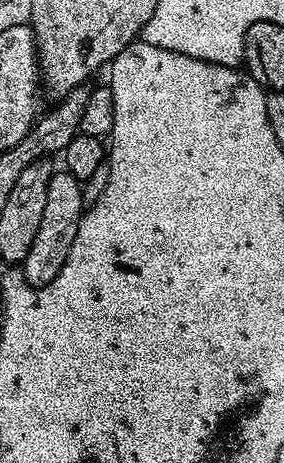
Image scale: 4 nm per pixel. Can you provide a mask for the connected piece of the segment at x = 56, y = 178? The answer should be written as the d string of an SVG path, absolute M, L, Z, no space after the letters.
M64 168L58 169L51 176L51 184L47 184L47 205L43 212L43 221L39 223L39 232L35 232L31 252L27 252L23 263L23 269L25 269L23 278L30 286L38 287L51 284L51 280L55 280L55 276L59 276L59 272L63 272L63 268L67 264L67 256L71 252L71 244L75 244L75 236L79 232L81 215L86 211L83 202L82 185L78 178L71 176L69 171Z

